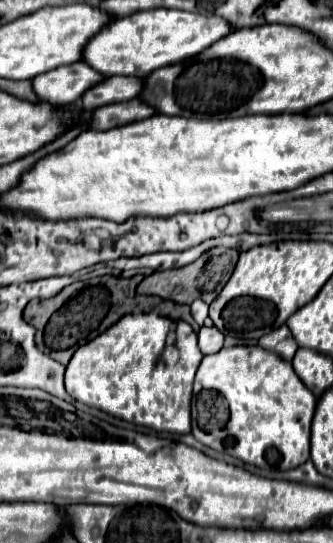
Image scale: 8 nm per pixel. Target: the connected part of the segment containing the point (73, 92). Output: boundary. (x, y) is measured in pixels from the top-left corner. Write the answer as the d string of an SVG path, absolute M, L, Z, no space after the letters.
M78 61L34 77L34 91L38 99L52 105L70 105L76 103L84 91L88 91L88 87L100 83L100 79L104 77L100 77L98 71L92 71L88 63Z

